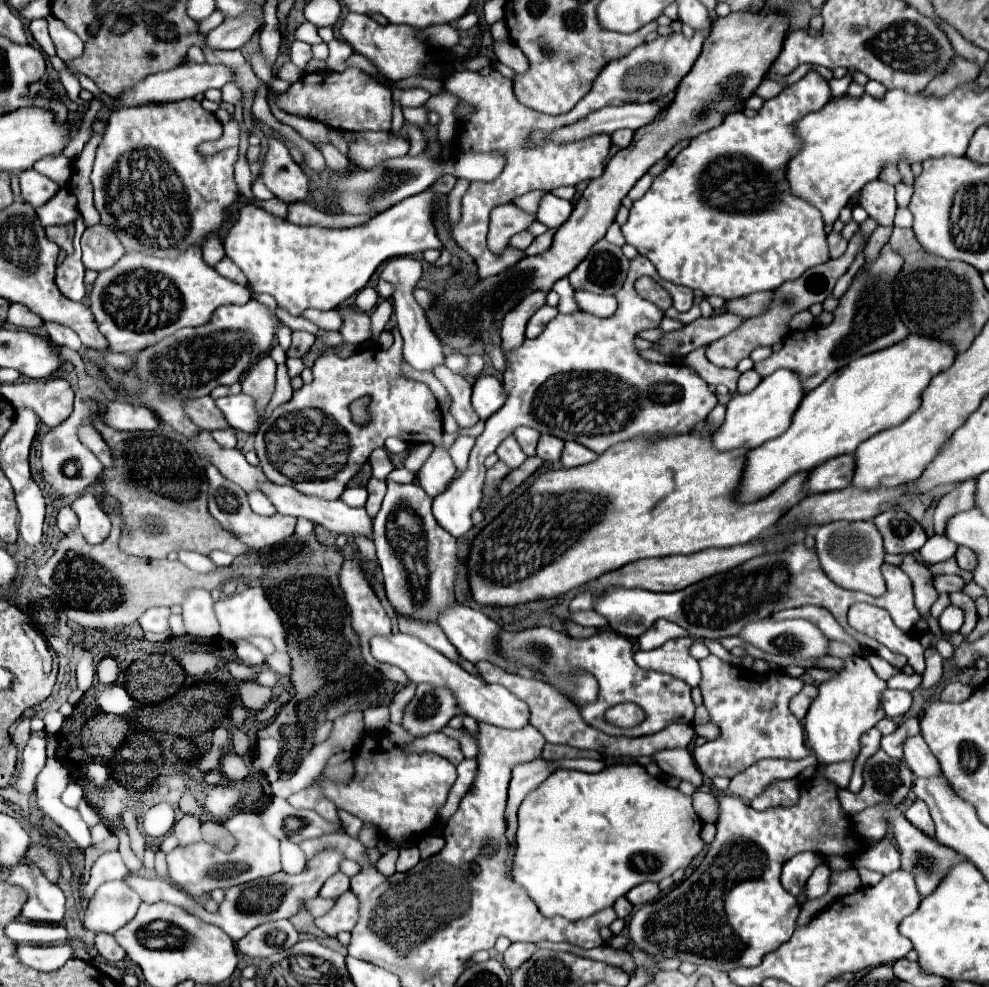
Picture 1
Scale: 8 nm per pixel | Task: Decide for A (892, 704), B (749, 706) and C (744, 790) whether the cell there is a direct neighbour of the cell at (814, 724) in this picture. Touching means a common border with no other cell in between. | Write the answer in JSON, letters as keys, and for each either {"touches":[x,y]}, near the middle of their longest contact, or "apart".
{"A":{"touches":[881,702]},"B":{"touches":[805,735]},"C":{"touches":[815,755]}}

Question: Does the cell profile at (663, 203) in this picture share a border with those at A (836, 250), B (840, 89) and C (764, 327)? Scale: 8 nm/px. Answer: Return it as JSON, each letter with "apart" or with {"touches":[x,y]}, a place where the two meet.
{"A":{"touches":[828,247]},"B":{"touches":[830,90]},"C":{"touches":[801,275]}}

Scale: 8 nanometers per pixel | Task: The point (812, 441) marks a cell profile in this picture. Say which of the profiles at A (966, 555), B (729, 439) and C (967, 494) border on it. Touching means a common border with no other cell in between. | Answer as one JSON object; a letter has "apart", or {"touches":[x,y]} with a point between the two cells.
{"A":"apart","B":{"touches":[788,426]},"C":"apart"}

